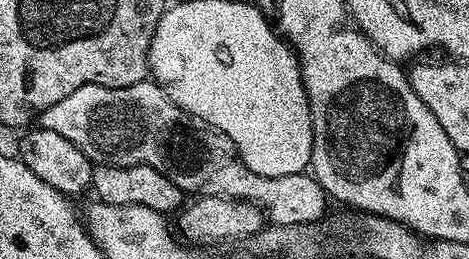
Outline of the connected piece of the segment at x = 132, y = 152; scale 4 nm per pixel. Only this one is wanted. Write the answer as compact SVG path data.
M149 78L142 82L134 82L134 86L122 86L121 88L107 88L97 84L83 84L74 90L74 94L66 94L62 102L56 102L50 106L50 110L40 113L38 117L39 127L46 130L54 130L56 134L62 134L64 138L70 138L82 154L92 161L93 165L109 164L110 166L150 166L158 170L174 186L178 186L193 197L198 196L225 196L226 198L238 198L251 204L256 204L264 213L268 224L278 226L294 226L295 224L316 224L319 216L330 205L330 197L324 191L324 187L316 181L316 177L307 171L298 174L286 174L278 178L270 178L262 174L254 174L241 158L240 151L235 140L232 140L222 130L218 130L209 124L189 122L188 113L183 112L160 89L155 80Z

